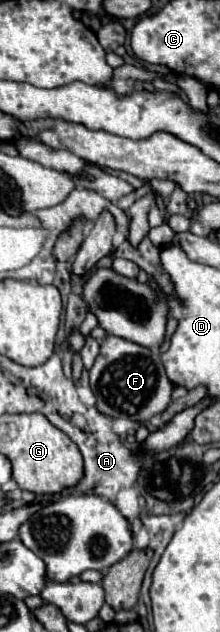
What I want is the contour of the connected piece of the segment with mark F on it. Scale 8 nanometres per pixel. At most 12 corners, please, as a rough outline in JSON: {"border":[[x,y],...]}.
{"border":[[117,336],[89,372],[99,410],[149,422],[171,402],[157,350]]}

